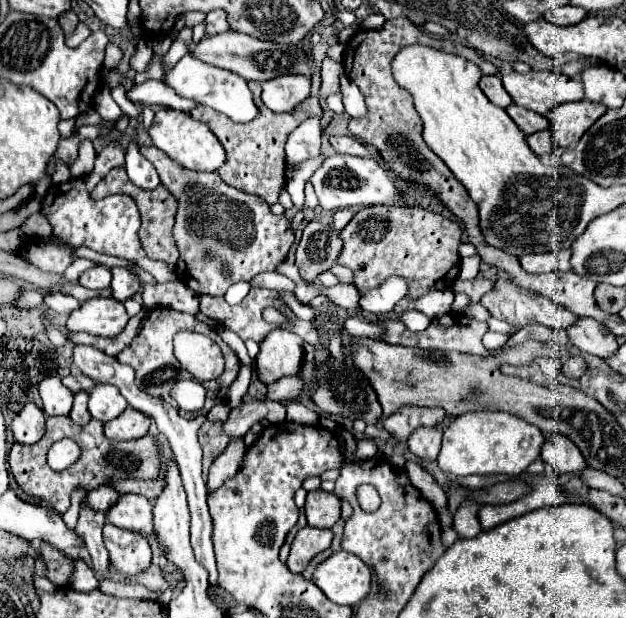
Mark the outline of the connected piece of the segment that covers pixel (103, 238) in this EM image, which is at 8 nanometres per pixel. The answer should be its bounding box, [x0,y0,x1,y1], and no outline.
[41,142,175,282]

